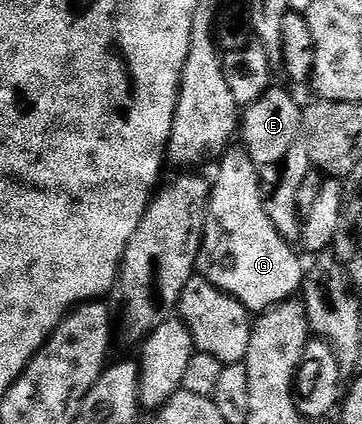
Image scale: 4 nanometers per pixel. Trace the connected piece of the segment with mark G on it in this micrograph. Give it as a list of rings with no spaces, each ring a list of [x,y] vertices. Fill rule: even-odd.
[[[234,148],[221,154],[218,174],[212,177],[196,269],[208,283],[257,315],[281,301],[291,300],[301,290],[304,265],[302,269],[294,254],[295,246],[279,235],[264,211],[256,167],[252,167],[250,156],[245,148]]]

